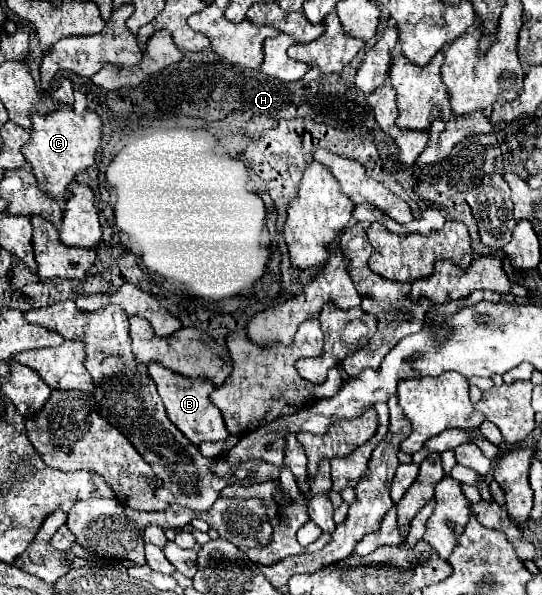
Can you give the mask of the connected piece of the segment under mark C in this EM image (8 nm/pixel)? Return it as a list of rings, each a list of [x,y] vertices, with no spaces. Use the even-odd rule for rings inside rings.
[[[60,103],[56,111],[38,115],[32,113],[32,131],[30,131],[30,143],[22,147],[22,155],[32,167],[32,173],[44,193],[48,193],[55,200],[67,201],[70,192],[67,186],[74,179],[78,171],[88,169],[94,165],[96,149],[100,145],[100,127],[102,121],[94,111],[84,111],[82,115],[76,115],[70,105]]]

